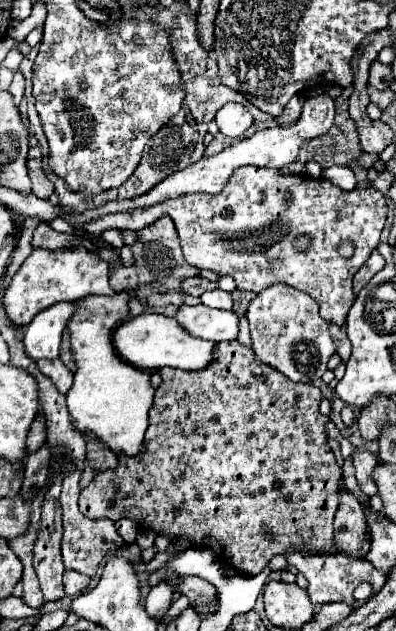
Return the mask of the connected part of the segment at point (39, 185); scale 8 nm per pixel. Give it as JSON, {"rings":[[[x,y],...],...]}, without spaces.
{"rings":[[[36,156],[36,158],[30,158],[28,160],[28,174],[30,174],[30,180],[32,180],[32,192],[38,198],[44,198],[44,200],[50,198],[50,194],[54,192],[54,184],[44,174],[42,156]]]}

